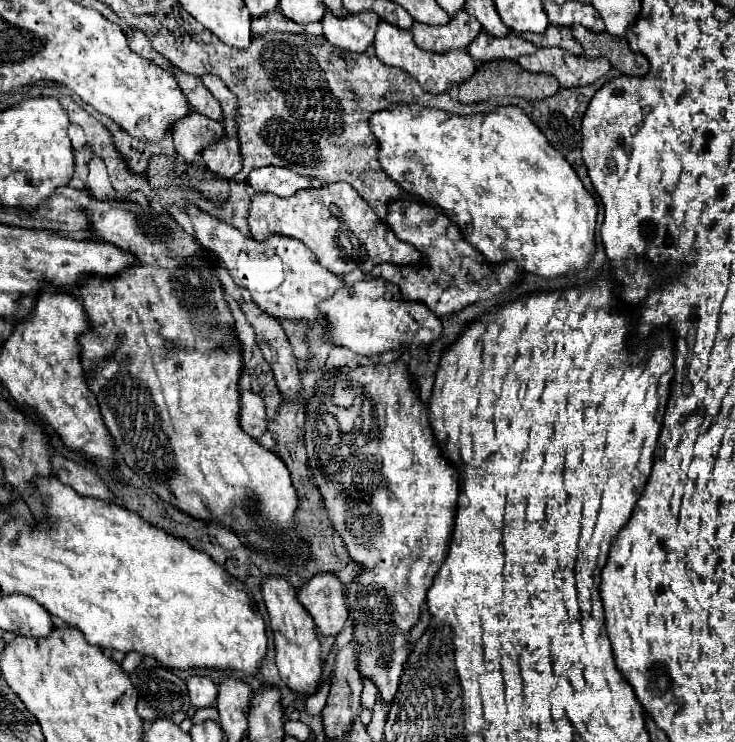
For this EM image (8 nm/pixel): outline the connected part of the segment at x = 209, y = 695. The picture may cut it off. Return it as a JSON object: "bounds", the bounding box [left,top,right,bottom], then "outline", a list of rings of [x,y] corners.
{"bounds":[187,676,217,708],"outline":[[[191,676],[187,680],[187,688],[189,688],[191,704],[195,708],[207,708],[207,706],[215,704],[217,686],[209,678],[205,678],[205,676]]]}

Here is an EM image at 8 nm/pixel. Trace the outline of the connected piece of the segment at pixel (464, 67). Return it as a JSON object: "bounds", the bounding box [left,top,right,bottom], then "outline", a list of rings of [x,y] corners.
{"bounds":[373,22,475,94],"outline":[[[379,22],[377,38],[375,38],[373,46],[375,46],[375,54],[381,58],[381,62],[385,62],[387,66],[397,66],[397,68],[407,70],[411,76],[415,76],[419,80],[423,90],[427,90],[431,94],[441,94],[447,90],[449,84],[465,82],[475,72],[475,62],[473,62],[473,58],[469,58],[467,50],[453,50],[449,54],[429,54],[413,42],[411,30],[397,30],[397,26],[389,26],[389,22]]]}

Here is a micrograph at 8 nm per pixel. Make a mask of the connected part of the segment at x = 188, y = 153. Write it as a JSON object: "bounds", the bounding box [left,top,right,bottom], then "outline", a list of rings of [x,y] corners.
{"bounds":[171,108,223,162],"outline":[[[191,108],[189,114],[185,114],[185,118],[179,118],[177,122],[173,122],[171,132],[173,132],[173,140],[175,140],[175,150],[187,162],[195,162],[197,154],[207,144],[211,144],[217,136],[223,134],[223,126],[221,126],[221,122],[209,120]]]}

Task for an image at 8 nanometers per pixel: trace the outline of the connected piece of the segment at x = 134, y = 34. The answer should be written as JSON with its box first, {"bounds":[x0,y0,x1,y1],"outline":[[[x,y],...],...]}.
{"bounds":[129,30,151,58],"outline":[[[131,30],[131,34],[129,34],[129,46],[139,56],[151,58],[151,42],[145,38],[145,34],[141,34],[141,30]]]}

